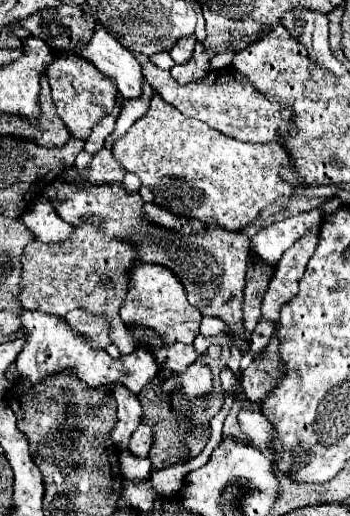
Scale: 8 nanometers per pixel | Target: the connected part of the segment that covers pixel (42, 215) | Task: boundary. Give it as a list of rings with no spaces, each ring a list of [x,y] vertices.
[[[40,195],[38,199],[34,199],[34,203],[26,209],[26,213],[22,215],[24,225],[32,231],[36,241],[42,243],[50,243],[50,241],[66,241],[74,237],[74,227],[64,223],[54,207],[50,205],[50,201],[46,199],[46,195]]]

